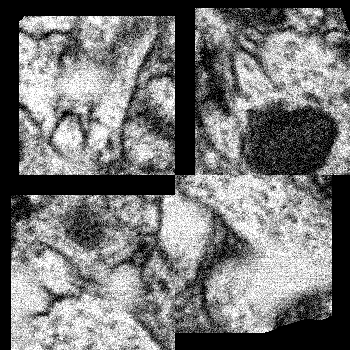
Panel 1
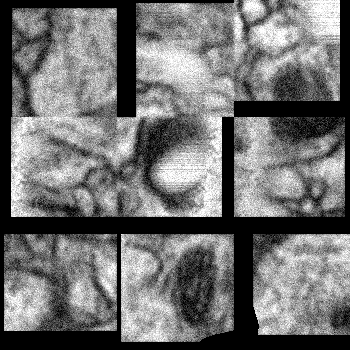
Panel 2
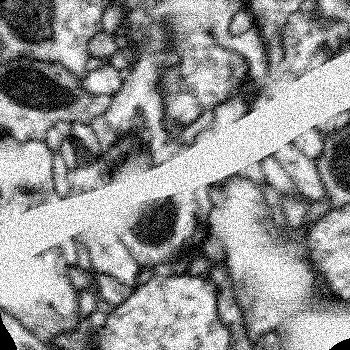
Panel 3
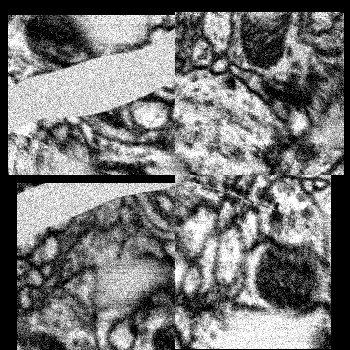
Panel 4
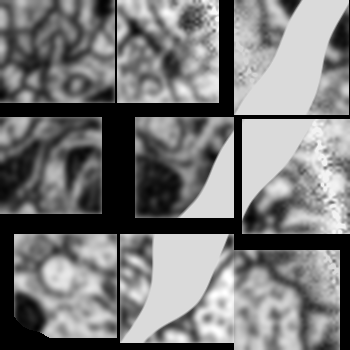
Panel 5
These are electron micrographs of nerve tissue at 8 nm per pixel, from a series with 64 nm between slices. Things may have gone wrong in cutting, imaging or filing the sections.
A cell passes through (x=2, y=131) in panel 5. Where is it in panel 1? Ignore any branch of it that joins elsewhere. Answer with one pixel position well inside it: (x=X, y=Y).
(x=69, y=138)

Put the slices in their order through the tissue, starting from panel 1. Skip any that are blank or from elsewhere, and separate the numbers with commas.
1, 2, 3, 4, 5

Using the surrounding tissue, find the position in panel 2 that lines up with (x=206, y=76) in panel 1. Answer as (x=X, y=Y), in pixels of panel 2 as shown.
(x=57, y=202)

